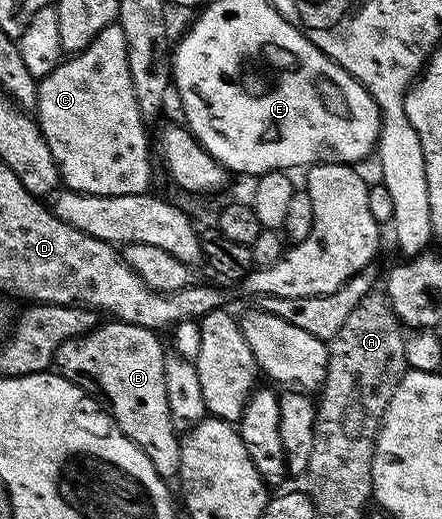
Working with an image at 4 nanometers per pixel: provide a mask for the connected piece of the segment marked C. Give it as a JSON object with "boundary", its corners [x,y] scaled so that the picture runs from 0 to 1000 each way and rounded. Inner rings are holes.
{"boundary":[[[267,42],[238,50],[219,73],[192,96],[154,106],[118,139],[88,154],[88,187],[79,198],[84,237],[120,304],[133,322],[140,353],[163,370],[190,370],[213,378],[281,378],[283,374],[319,374],[335,368],[342,355],[342,285],[333,279],[333,254],[319,212],[310,204],[310,181],[301,181],[301,150],[292,143],[292,96],[283,81],[283,58],[274,58]]]}

